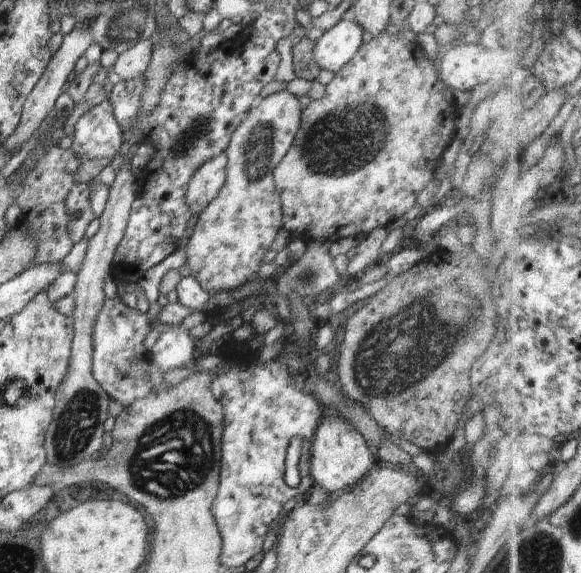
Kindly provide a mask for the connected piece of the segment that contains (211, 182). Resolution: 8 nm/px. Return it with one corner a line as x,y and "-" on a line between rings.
225,153
209,159
202,164
188,182
185,193
185,202
196,217
210,205
217,196
226,179
228,158

